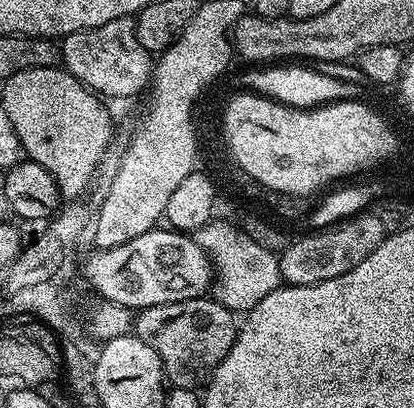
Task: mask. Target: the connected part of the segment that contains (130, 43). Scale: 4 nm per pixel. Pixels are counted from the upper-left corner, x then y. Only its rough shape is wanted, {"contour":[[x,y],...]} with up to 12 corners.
{"contour":[[134,16],[62,38],[61,65],[104,99],[150,86]]}

